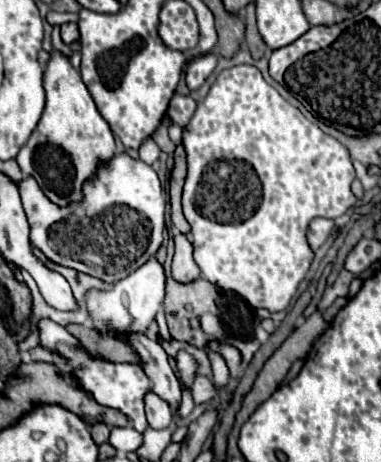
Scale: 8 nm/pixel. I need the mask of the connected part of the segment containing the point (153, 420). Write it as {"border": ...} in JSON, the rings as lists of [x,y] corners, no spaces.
{"border":[[[149,392],[145,396],[145,414],[147,414],[147,422],[153,430],[163,430],[173,422],[173,412],[169,408],[169,404],[161,398],[157,398],[157,394]]]}

